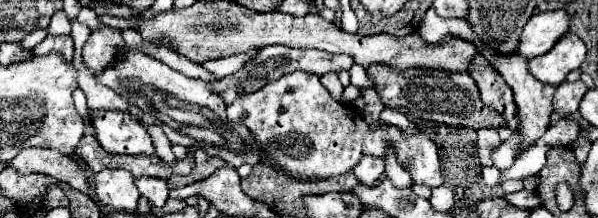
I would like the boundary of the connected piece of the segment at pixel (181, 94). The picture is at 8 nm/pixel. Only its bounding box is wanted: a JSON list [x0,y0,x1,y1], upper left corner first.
[95,52,261,168]

